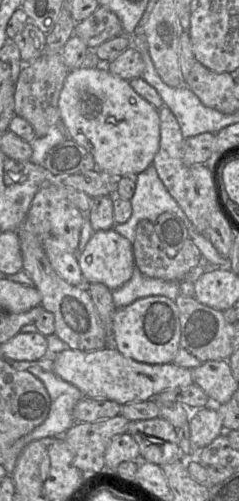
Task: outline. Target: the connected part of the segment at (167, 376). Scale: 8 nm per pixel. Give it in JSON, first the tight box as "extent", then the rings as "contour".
{"extent":[53,345,194,405],"contour":[[[113,345],[90,352],[67,349],[55,356],[53,371],[61,379],[77,387],[83,397],[108,399],[120,405],[146,401],[169,388],[194,383],[192,369],[180,367],[173,362],[164,364],[138,362],[123,356]]]}

